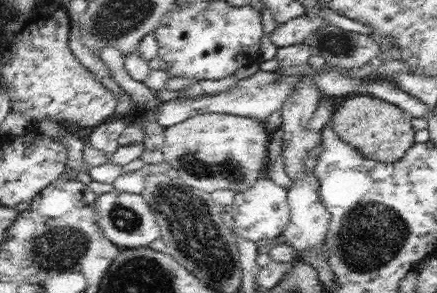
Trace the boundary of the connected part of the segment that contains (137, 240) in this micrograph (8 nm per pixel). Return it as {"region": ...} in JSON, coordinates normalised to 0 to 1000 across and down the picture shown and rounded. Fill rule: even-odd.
{"region":[[[254,648],[222,679],[222,717],[233,782],[256,829],[279,850],[297,843],[339,846],[348,823],[368,809],[368,782],[352,741],[343,696],[320,662]]]}

